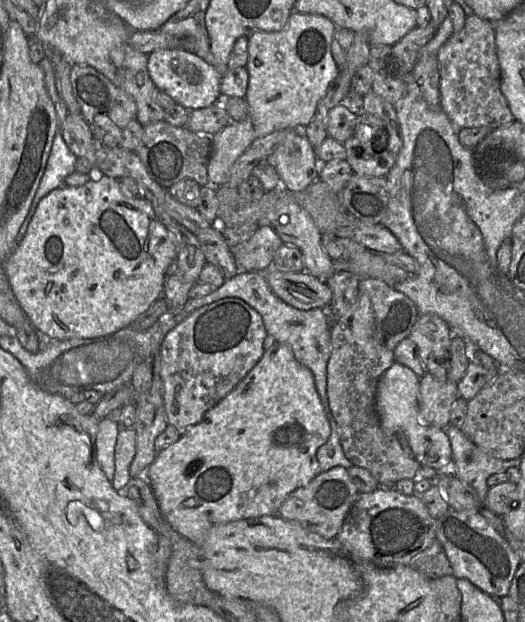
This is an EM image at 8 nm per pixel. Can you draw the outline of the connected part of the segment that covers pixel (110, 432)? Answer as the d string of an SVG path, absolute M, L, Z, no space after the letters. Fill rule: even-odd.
M109 417L99 421L96 436L96 458L106 477L112 481L115 474L115 447L122 426Z

